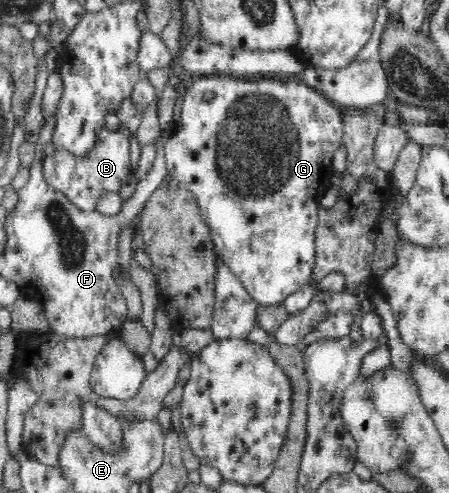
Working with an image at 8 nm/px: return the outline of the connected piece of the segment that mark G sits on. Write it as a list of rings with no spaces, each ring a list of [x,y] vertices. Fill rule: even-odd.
[[[212,75],[212,76],[201,76],[198,80],[194,81],[192,85],[186,91],[184,96],[182,111],[181,111],[181,120],[180,126],[177,129],[177,132],[174,135],[171,135],[168,139],[168,142],[163,147],[165,152],[165,161],[166,161],[166,170],[167,175],[177,184],[181,185],[185,190],[191,191],[193,196],[196,199],[196,205],[199,206],[199,213],[202,215],[202,218],[205,220],[207,225],[209,236],[212,244],[214,245],[216,254],[221,255],[225,264],[231,268],[233,272],[237,275],[237,278],[243,283],[244,288],[252,295],[252,297],[257,301],[258,304],[264,304],[265,306],[277,306],[282,304],[286,297],[298,291],[307,281],[311,281],[311,271],[312,271],[312,256],[314,255],[314,232],[316,225],[318,223],[318,204],[320,199],[323,197],[323,194],[330,187],[331,173],[333,172],[331,162],[333,159],[333,153],[335,150],[344,143],[344,129],[343,124],[341,123],[341,113],[340,107],[333,102],[333,99],[330,99],[329,95],[326,95],[325,91],[322,91],[322,88],[311,87],[301,80],[299,75],[274,75],[274,76],[264,76],[264,77],[233,77],[227,75]]]

